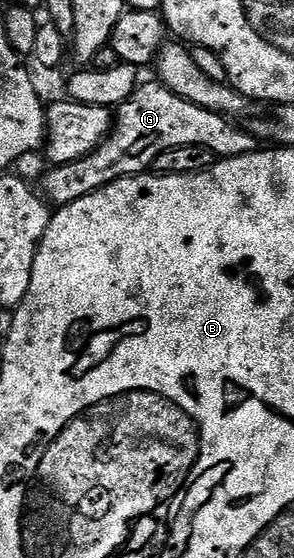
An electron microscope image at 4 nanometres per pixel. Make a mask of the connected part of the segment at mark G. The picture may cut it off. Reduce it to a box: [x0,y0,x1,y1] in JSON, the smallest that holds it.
[44,82,260,206]

